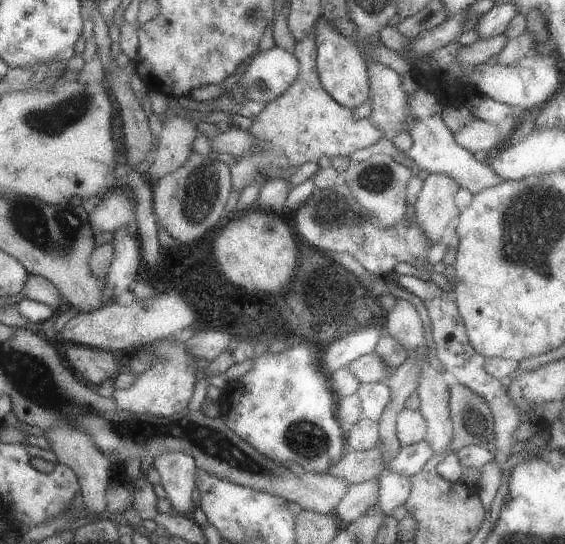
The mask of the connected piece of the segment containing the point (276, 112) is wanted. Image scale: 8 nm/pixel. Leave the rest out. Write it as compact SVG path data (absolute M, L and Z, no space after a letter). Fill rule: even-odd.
M316 26L312 27L311 32L308 32L307 36L304 36L295 46L294 55L296 56L296 59L300 64L297 78L291 83L291 86L289 86L289 88L287 88L287 90L281 96L278 96L275 100L272 100L271 102L268 102L263 107L263 110L261 110L261 112L254 119L252 119L252 124L248 130L251 133L251 136L254 136L257 141L261 141L261 149L247 151L244 155L238 156L235 162L233 162L233 164L230 166L232 190L235 193L239 193L239 196L244 188L247 188L247 186L253 184L256 181L262 181L263 186L263 184L265 184L267 180L274 179L274 177L266 176L266 172L267 170L269 170L269 168L276 167L283 168L283 170L287 170L287 168L297 169L299 168L299 166L309 164L309 162L311 161L317 161L317 164L323 165L325 163L328 163L328 161L331 160L334 156L350 156L350 153L357 152L357 150L359 149L371 146L372 144L376 144L378 143L380 138L384 137L384 132L376 124L370 123L369 117L357 117L356 115L354 115L354 109L342 107L337 101L334 101L333 98L331 98L331 96L327 94L327 91L322 87L316 67L316 44L314 39L315 29Z

